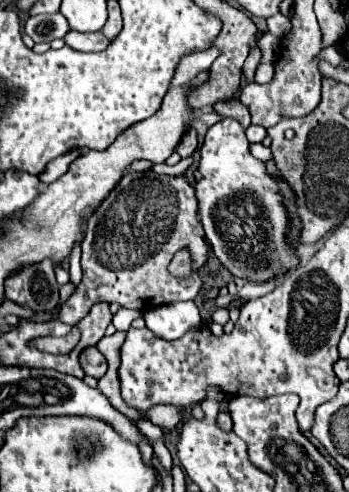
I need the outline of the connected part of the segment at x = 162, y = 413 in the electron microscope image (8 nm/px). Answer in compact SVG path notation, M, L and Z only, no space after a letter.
M155 405L145 413L155 425L163 429L175 429L177 423L183 419L183 407L175 405Z

